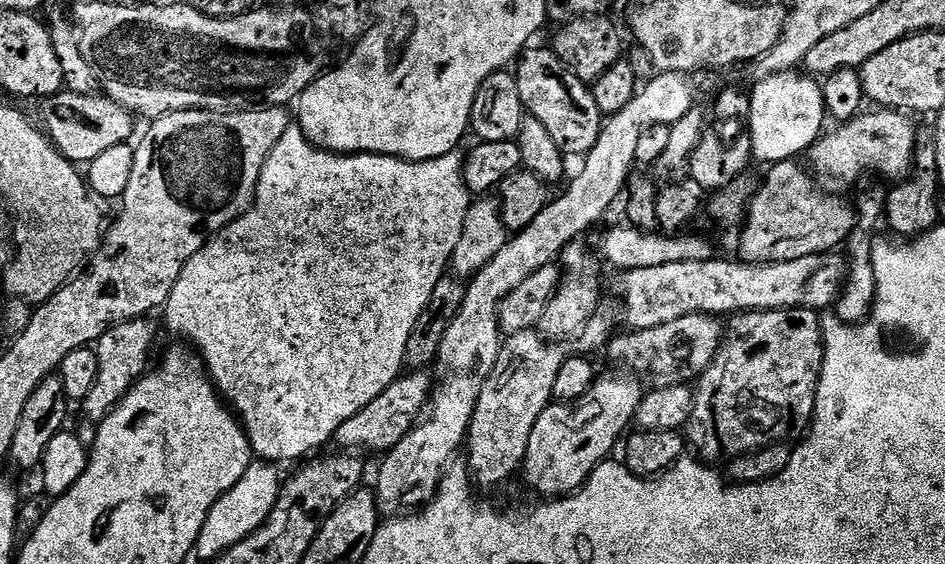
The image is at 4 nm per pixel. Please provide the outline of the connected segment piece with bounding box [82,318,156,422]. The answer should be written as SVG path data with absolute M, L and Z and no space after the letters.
M151 319L126 320L106 330L102 338L97 340L94 351L98 358L98 382L94 382L94 390L82 401L84 416L93 422L108 417L116 409L116 404L136 385L136 381L149 371L148 351L156 340L156 328Z

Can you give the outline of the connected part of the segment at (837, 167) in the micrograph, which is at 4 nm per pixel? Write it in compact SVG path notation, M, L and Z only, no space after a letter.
M899 110L872 111L876 112L865 111L836 126L832 133L822 135L810 149L811 167L816 167L822 175L832 180L841 180L844 184L862 179L864 172L881 176L884 180L896 180L892 182L903 181L913 171L918 156L918 128L912 125L911 115Z

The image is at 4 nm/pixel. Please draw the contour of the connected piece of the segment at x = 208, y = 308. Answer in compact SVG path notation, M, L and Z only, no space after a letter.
M289 126L278 140L278 146L270 150L270 158L266 158L256 197L247 212L212 237L205 248L186 262L162 315L169 330L181 336L184 339L181 341L191 345L203 360L209 380L244 427L253 453L259 459L300 462L311 457L315 448L331 441L344 422L349 422L378 398L405 371L406 342L417 335L416 323L426 316L434 288L449 271L454 246L458 246L458 238L462 238L462 226L470 207L470 193L464 181L465 157L460 155L459 151L454 151L433 160L400 160L396 156L375 156L369 152L328 152L325 148L315 148L298 126Z

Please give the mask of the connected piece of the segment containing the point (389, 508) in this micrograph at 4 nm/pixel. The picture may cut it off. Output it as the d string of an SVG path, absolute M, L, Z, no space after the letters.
M660 72L637 91L626 110L607 117L594 150L583 161L584 169L573 178L568 192L549 202L526 230L515 233L502 250L490 258L487 266L471 277L462 310L455 312L451 317L452 325L442 332L440 358L434 364L438 379L426 415L395 449L383 457L384 465L376 476L376 501L385 517L419 509L436 497L444 473L453 463L452 455L465 447L478 394L482 394L482 386L490 370L494 370L494 362L498 362L502 343L501 302L518 290L530 274L553 263L569 244L579 241L583 232L590 231L611 210L619 196L621 199L638 164L636 155L642 134L656 125L671 126L678 118L693 111L692 84L688 80L691 79L682 72Z

